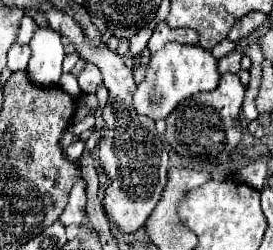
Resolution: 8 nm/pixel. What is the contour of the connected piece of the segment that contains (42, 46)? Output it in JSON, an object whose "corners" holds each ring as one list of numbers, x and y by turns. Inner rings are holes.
{"corners":[[38,27,30,39,32,57,28,63,28,79,36,85,52,87,58,85,62,75,62,59,64,47,62,37,50,27]]}

